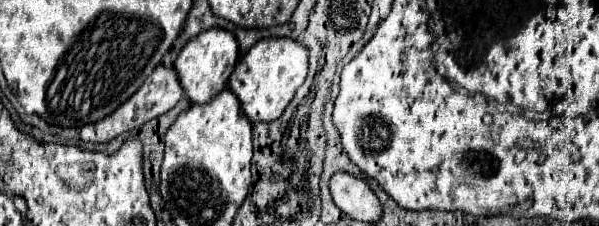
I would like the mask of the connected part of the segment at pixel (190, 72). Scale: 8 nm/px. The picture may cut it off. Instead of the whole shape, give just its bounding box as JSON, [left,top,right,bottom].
[175,28,239,104]

